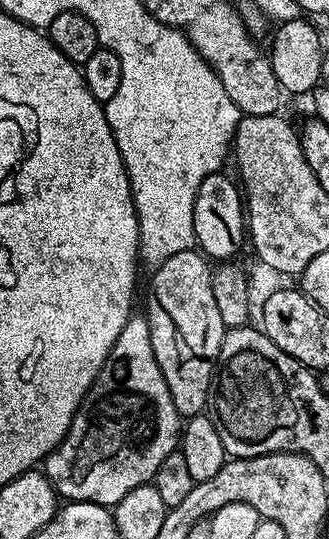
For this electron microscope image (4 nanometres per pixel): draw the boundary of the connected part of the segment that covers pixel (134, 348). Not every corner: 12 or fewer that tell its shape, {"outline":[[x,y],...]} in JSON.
{"outline":[[130,316],[45,477],[115,506],[178,451],[183,417]]}

